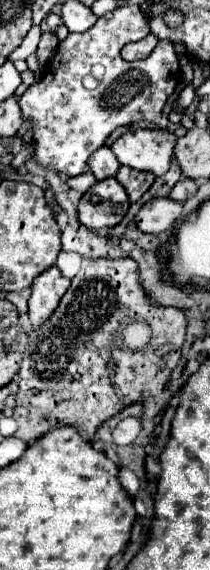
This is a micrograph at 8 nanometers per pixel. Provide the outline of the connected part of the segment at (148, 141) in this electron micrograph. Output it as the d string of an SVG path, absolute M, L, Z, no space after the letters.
M139 128L119 136L111 144L111 150L121 164L161 176L169 170L175 142L177 142L175 134L167 130Z

